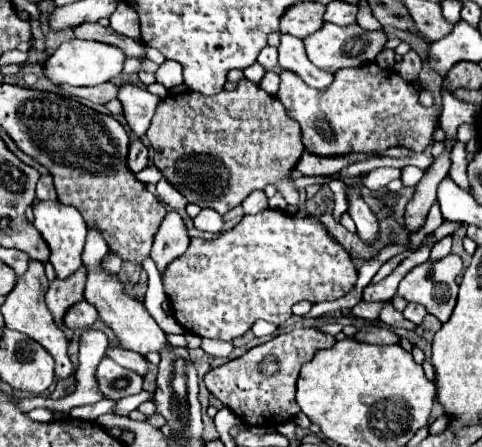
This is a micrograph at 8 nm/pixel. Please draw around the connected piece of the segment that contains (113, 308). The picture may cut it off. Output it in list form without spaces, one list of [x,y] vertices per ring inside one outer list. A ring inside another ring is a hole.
[[[99,263],[99,267],[87,267],[87,283],[85,283],[85,301],[91,301],[91,305],[97,309],[99,313],[99,319],[113,329],[115,337],[117,337],[117,345],[121,349],[127,349],[127,351],[135,351],[135,353],[141,353],[141,355],[147,355],[149,351],[159,351],[165,341],[167,341],[167,335],[161,331],[161,327],[157,325],[157,321],[149,315],[149,311],[145,309],[145,303],[135,299],[135,297],[129,297],[125,293],[125,285],[123,281],[119,279],[119,275],[113,275],[109,273],[103,263]]]

